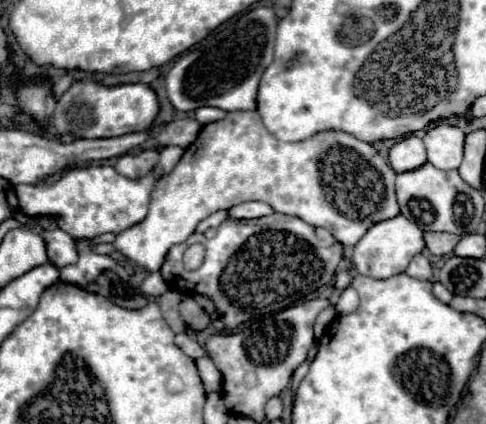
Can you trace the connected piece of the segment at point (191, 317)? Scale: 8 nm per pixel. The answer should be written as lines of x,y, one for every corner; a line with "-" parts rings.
186,299
186,301
180,303
180,317
194,331
202,331
202,329
206,329
210,325
208,313
194,299

